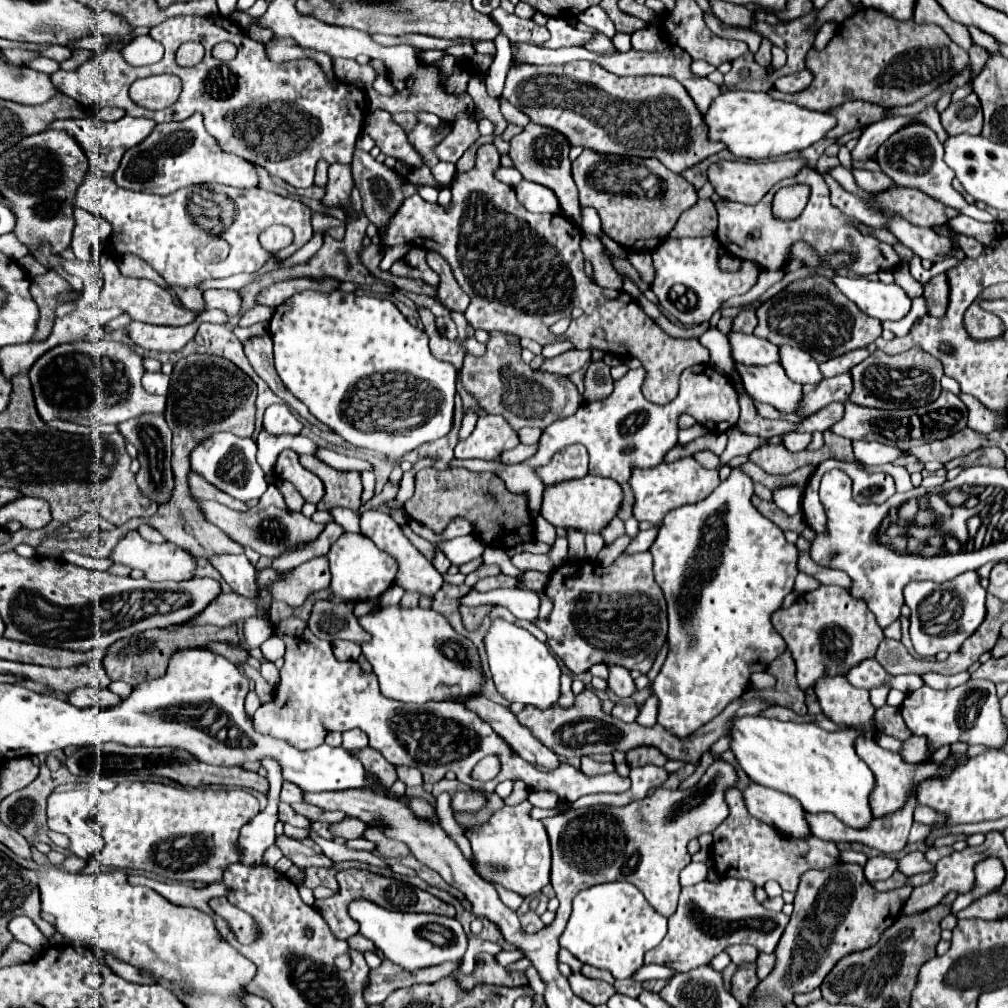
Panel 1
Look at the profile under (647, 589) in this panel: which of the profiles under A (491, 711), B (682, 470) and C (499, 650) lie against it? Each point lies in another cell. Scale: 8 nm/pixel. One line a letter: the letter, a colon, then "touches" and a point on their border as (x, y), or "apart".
A: apart
B: apart
C: touches (552, 652)

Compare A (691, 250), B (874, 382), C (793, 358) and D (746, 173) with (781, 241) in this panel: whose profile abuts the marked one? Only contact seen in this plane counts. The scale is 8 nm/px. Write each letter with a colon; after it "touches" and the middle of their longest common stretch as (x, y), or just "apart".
A: touches (752, 262)
B: apart
C: apart
D: touches (766, 193)

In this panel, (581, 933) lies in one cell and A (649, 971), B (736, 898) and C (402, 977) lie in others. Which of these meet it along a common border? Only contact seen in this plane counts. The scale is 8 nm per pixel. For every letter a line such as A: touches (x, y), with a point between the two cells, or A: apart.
A: touches (636, 969)
B: touches (658, 943)
C: apart

